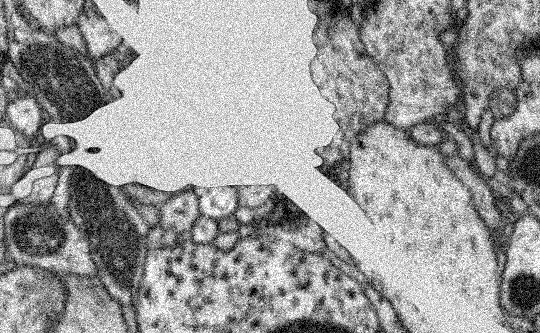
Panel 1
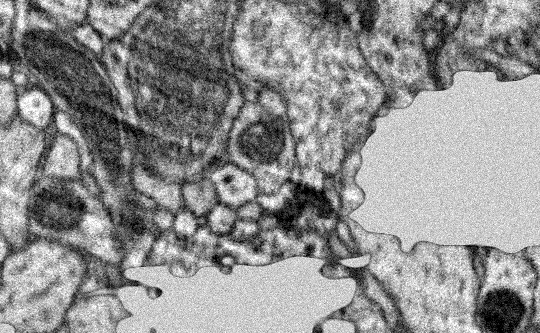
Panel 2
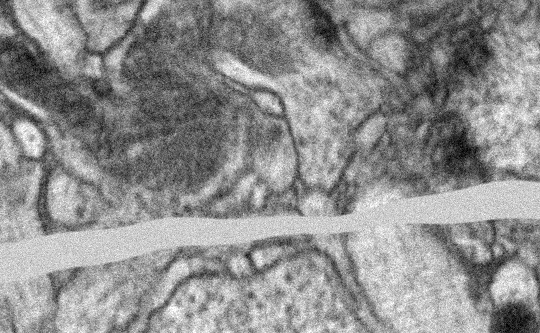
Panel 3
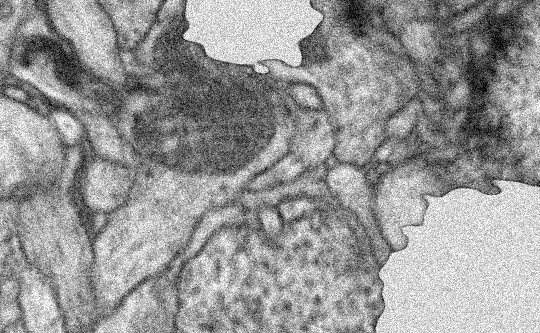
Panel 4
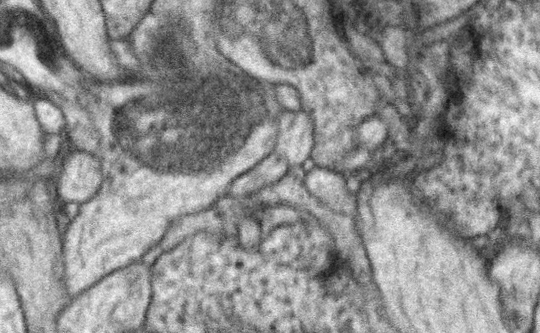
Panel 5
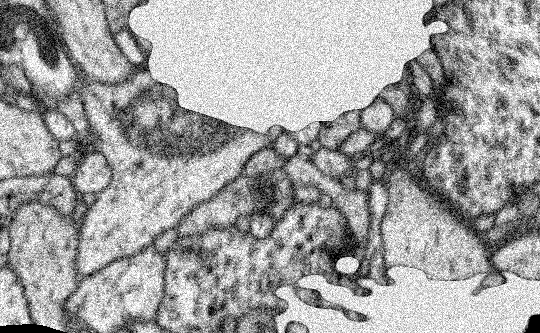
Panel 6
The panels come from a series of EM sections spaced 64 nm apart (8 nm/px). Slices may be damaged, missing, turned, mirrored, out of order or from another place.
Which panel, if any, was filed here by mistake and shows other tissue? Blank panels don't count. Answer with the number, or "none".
none

